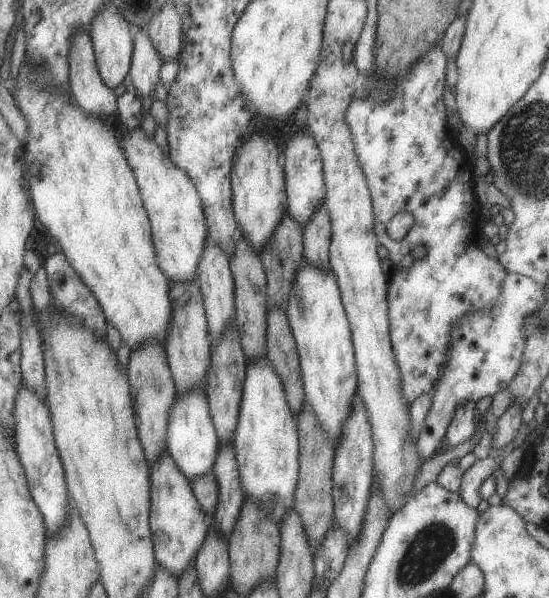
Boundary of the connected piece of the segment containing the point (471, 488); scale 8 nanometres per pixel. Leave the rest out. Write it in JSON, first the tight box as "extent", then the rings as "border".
{"extent":[457,453,507,508],"border":[[[505,453],[497,458],[488,456],[486,459],[476,459],[473,465],[462,473],[462,481],[457,493],[468,507],[477,508],[480,502],[478,490],[481,484],[491,476],[494,469],[500,467],[500,462],[507,455]]]}

